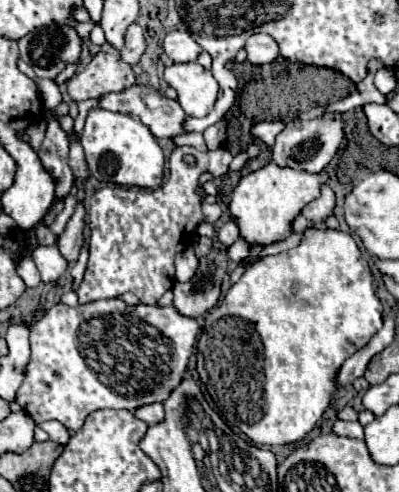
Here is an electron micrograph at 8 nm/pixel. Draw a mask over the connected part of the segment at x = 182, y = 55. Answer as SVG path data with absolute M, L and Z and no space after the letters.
M176 29L170 31L164 37L164 53L168 55L168 59L172 59L174 63L188 63L188 61L196 61L196 57L202 53L202 47L188 35L188 31Z

